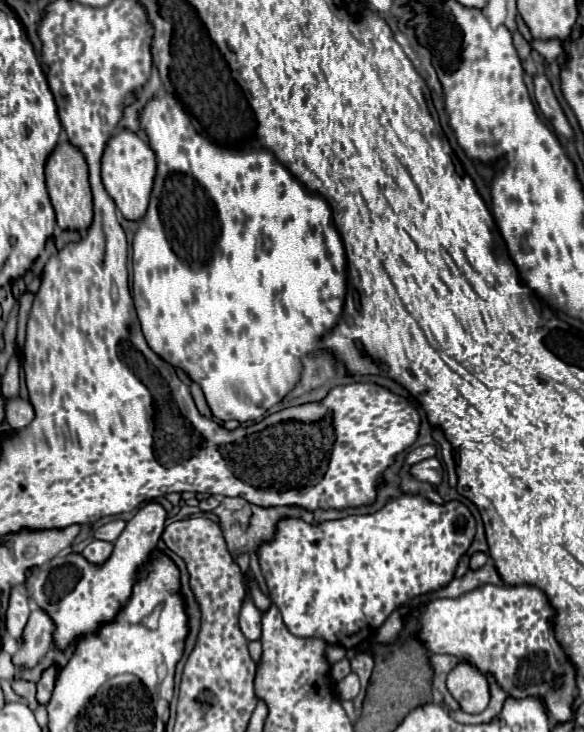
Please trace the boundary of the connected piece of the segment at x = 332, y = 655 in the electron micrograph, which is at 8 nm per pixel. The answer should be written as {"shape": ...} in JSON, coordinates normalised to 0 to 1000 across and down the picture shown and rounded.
{"shape":[[[560,881],[560,887],[557,887],[557,903],[563,908],[584,903],[587,898],[591,898],[591,887],[587,884],[580,884],[580,881]]]}

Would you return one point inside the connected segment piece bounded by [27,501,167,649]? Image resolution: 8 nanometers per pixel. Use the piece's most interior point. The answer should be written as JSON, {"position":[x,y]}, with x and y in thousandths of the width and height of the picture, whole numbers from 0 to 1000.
{"position":[134,813]}

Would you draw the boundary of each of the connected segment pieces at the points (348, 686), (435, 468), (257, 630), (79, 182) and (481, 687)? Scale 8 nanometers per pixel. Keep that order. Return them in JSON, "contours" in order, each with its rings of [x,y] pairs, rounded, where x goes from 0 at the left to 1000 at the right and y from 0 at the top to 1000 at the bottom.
{"contours":[[[[598,919],[584,933],[577,933],[580,955],[604,955],[611,947],[615,947],[615,928],[608,919]]],[[[738,624],[738,627],[728,627],[728,630],[714,633],[714,635],[707,635],[707,638],[704,638],[704,646],[707,646],[707,652],[717,654],[717,657],[755,660],[759,638],[755,638],[755,633],[752,633],[745,624]]],[[[423,816],[416,829],[413,829],[413,843],[409,843],[413,862],[423,876],[443,876],[447,873],[447,835],[433,827],[433,818]]],[[[118,193],[101,195],[77,223],[77,242],[80,242],[80,261],[87,269],[91,286],[98,291],[101,310],[128,313],[128,316],[149,313],[159,302],[159,272],[156,272],[152,231],[149,231],[146,212]]],[[[786,906],[769,919],[765,941],[786,958],[796,974],[827,974],[841,955],[834,928],[800,906]]]]}

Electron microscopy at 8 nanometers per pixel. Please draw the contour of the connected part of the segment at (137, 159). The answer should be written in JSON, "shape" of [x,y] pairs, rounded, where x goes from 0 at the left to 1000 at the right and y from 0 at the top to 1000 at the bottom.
{"shape":[[[217,176],[193,184],[180,198],[180,209],[173,217],[173,242],[183,264],[190,266],[214,299],[235,302],[252,291],[252,277],[265,242],[265,212],[241,187]]]}

